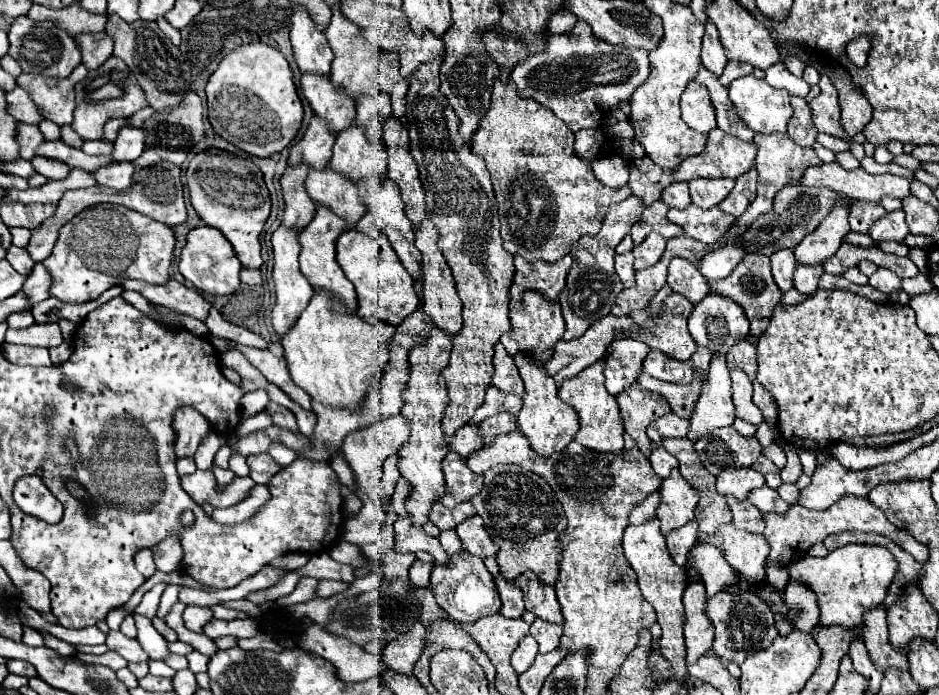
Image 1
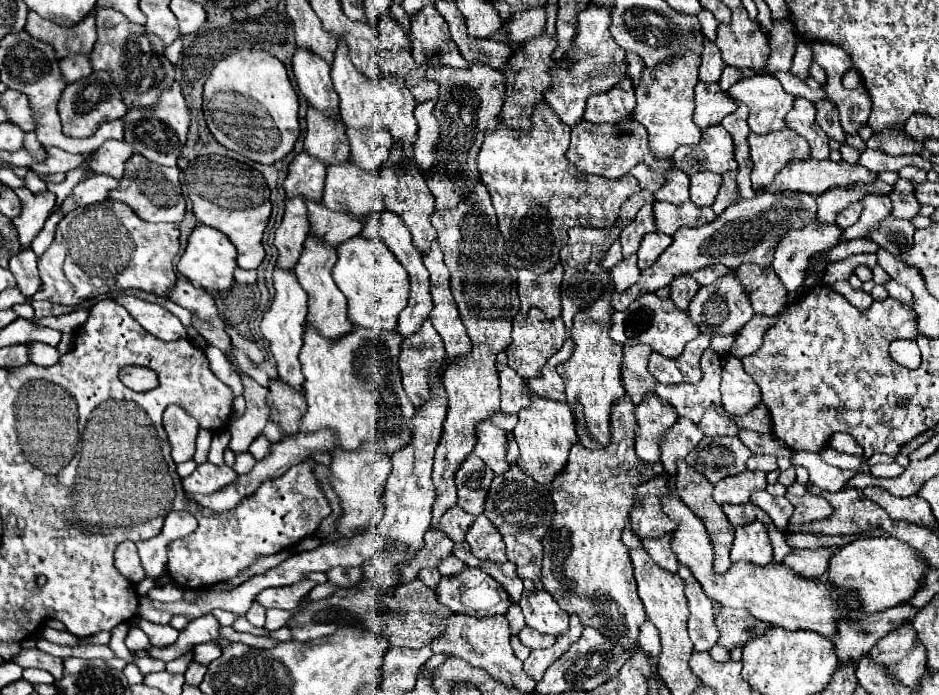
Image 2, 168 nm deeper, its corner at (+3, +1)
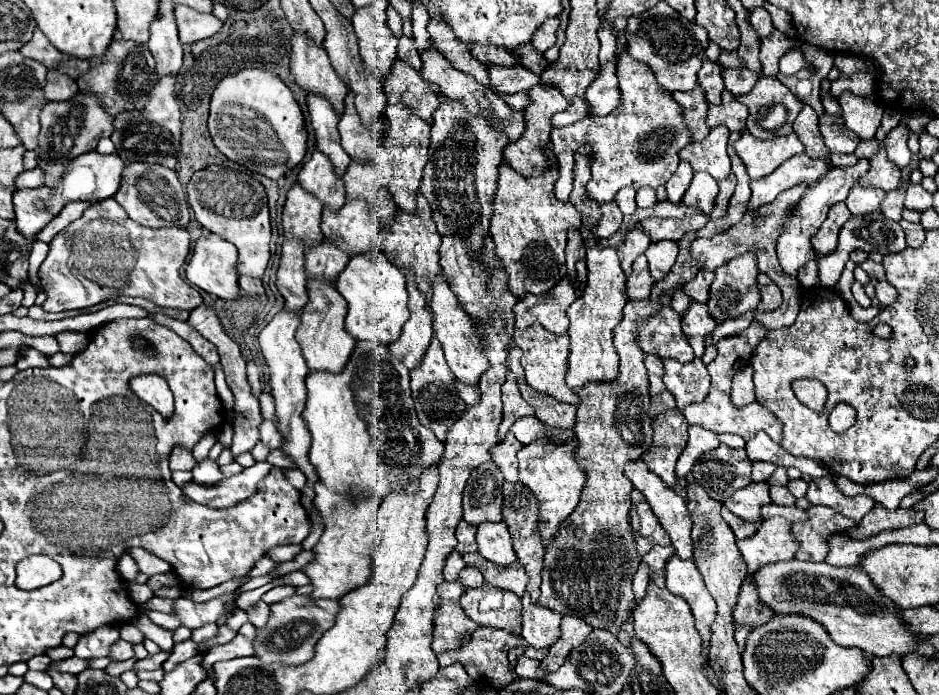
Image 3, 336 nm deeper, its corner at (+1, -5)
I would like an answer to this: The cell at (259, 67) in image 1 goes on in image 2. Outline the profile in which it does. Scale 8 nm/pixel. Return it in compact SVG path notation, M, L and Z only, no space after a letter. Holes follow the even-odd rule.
M236 50L222 58L204 84L204 120L212 136L254 162L282 160L300 136L298 96L284 64L264 50Z

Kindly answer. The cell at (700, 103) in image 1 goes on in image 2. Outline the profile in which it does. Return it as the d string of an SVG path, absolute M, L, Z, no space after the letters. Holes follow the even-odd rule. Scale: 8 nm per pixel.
M698 82L694 88L694 100L696 100L694 124L700 130L706 130L708 126L718 124L726 114L736 110L736 104L732 102L732 98L726 92L722 92L718 84Z

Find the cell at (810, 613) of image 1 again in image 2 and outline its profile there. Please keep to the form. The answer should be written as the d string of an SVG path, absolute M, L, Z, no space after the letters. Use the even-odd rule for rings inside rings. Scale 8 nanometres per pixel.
M794 550L784 558L784 566L792 568L798 576L806 580L820 580L824 572L828 570L828 558L832 556L832 550Z

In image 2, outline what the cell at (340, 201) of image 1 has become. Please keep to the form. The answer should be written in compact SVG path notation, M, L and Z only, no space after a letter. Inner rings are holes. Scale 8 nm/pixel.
M306 200L306 206L312 224L310 230L334 248L362 232L360 218L352 218L352 214L336 214L336 210L328 210L328 206L324 206L322 200L320 202Z

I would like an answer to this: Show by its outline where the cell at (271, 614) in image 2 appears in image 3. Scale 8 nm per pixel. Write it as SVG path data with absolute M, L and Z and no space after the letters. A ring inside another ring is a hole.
M260 600L256 606L252 606L250 610L246 610L246 614L248 614L248 620L250 620L256 628L262 628L262 626L266 626L266 622L268 622L270 606Z

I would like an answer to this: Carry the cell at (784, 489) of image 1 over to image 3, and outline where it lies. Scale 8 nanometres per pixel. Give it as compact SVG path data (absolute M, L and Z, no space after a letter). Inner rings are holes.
M778 486L778 488L772 488L772 502L782 504L782 506L794 506L796 498L790 494L786 486Z

